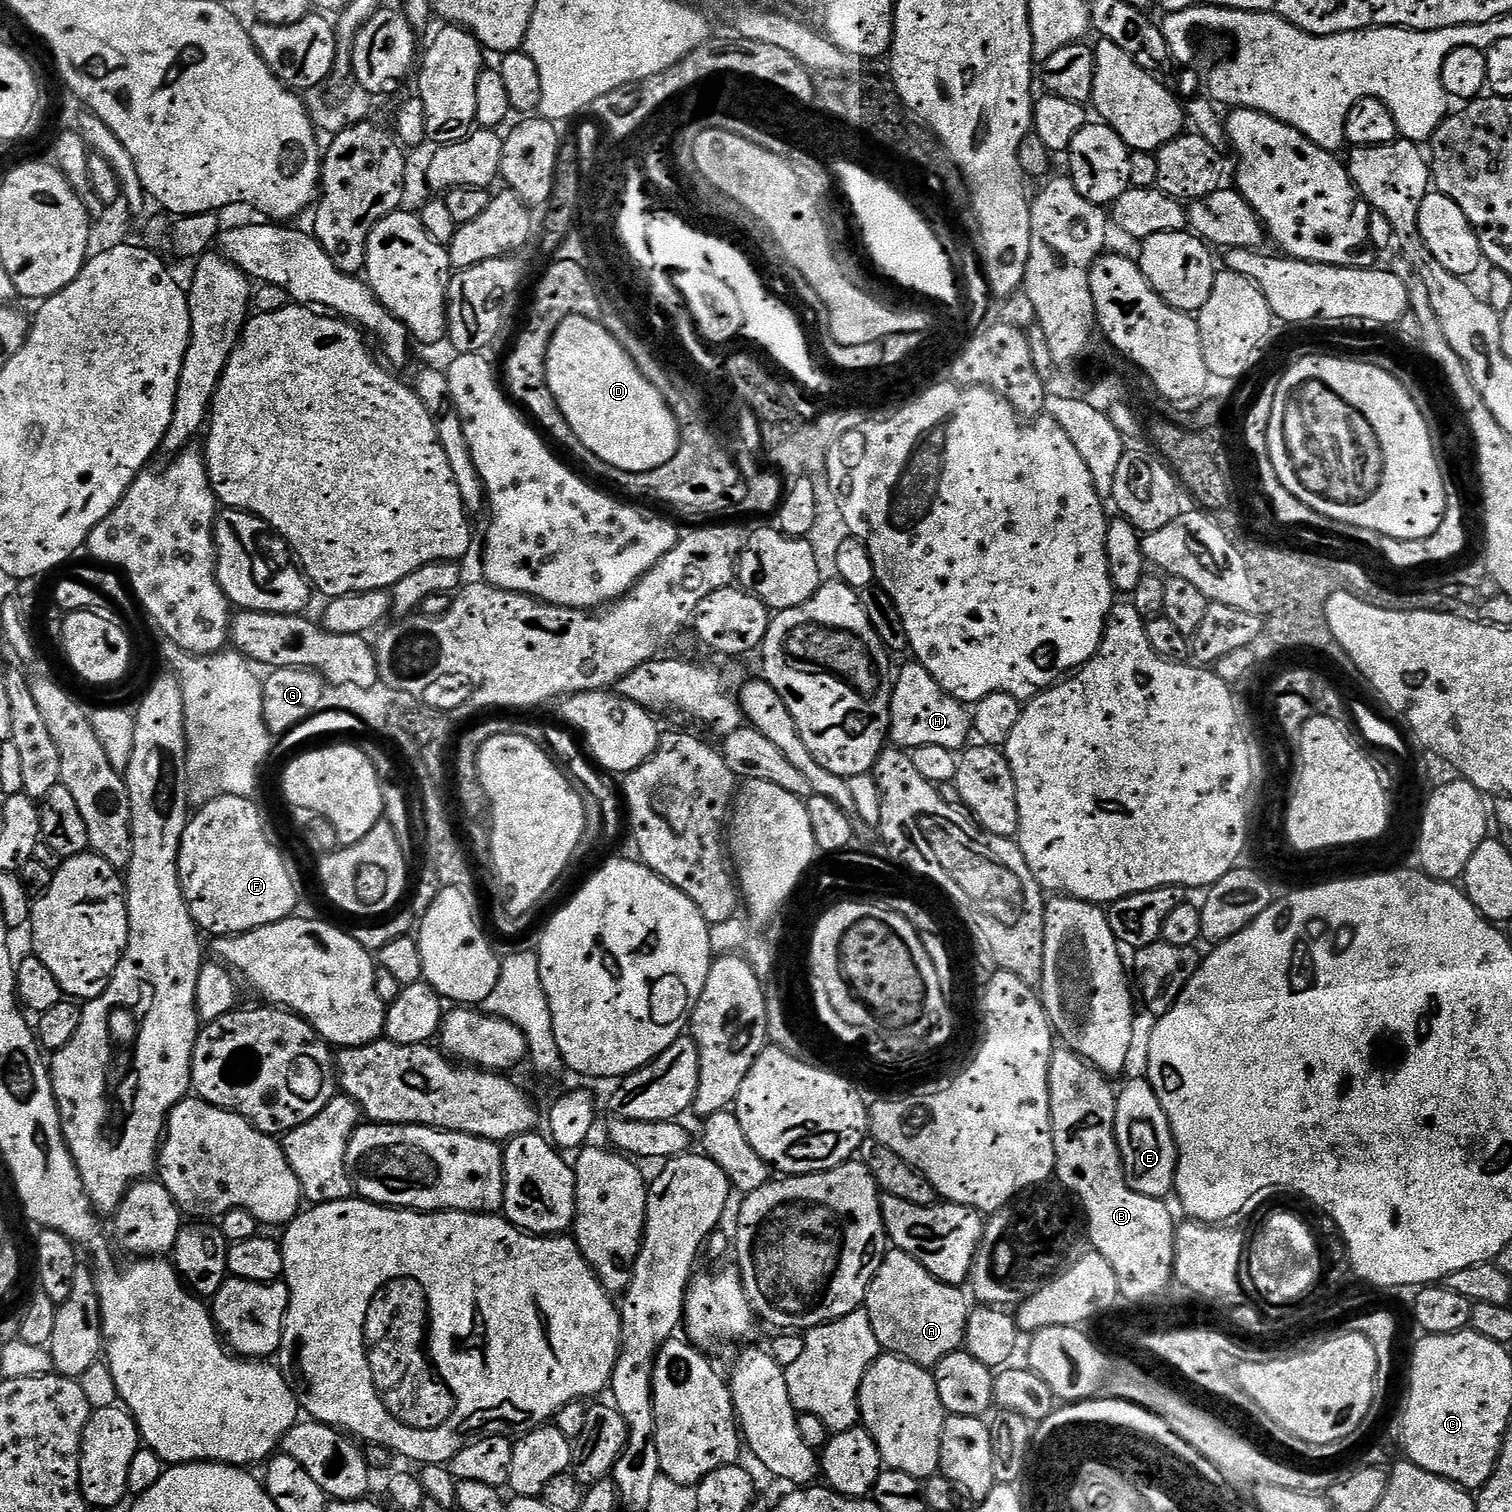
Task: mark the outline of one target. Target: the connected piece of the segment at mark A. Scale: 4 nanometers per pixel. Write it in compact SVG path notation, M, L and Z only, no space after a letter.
M892 1250L870 1282L863 1311L867 1312L870 1326L874 1326L874 1338L878 1338L885 1353L932 1370L942 1358L964 1348L970 1303L969 1297L960 1291L957 1285L943 1284L931 1276L926 1266L910 1258L910 1254Z

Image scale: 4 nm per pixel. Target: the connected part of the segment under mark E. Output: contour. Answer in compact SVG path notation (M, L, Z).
M1146 1078L1132 1080L1116 1093L1116 1141L1131 1188L1155 1200L1173 1195L1180 1152L1170 1122L1162 1110L1162 1102Z

